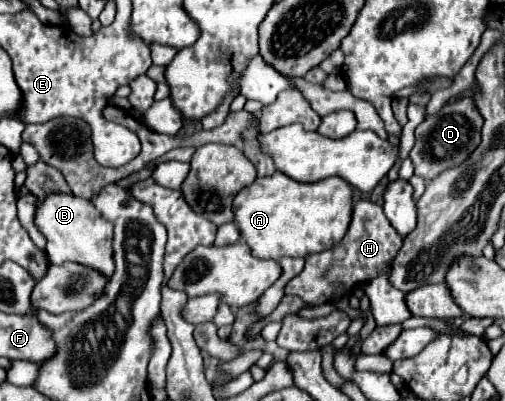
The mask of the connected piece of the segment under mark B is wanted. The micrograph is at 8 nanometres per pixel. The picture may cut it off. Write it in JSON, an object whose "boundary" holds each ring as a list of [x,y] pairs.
{"boundary":[[[46,193],[46,197],[36,203],[34,225],[46,237],[46,255],[50,263],[60,265],[64,261],[78,261],[86,267],[98,269],[106,277],[114,273],[112,225],[100,217],[88,199],[72,193]]]}

